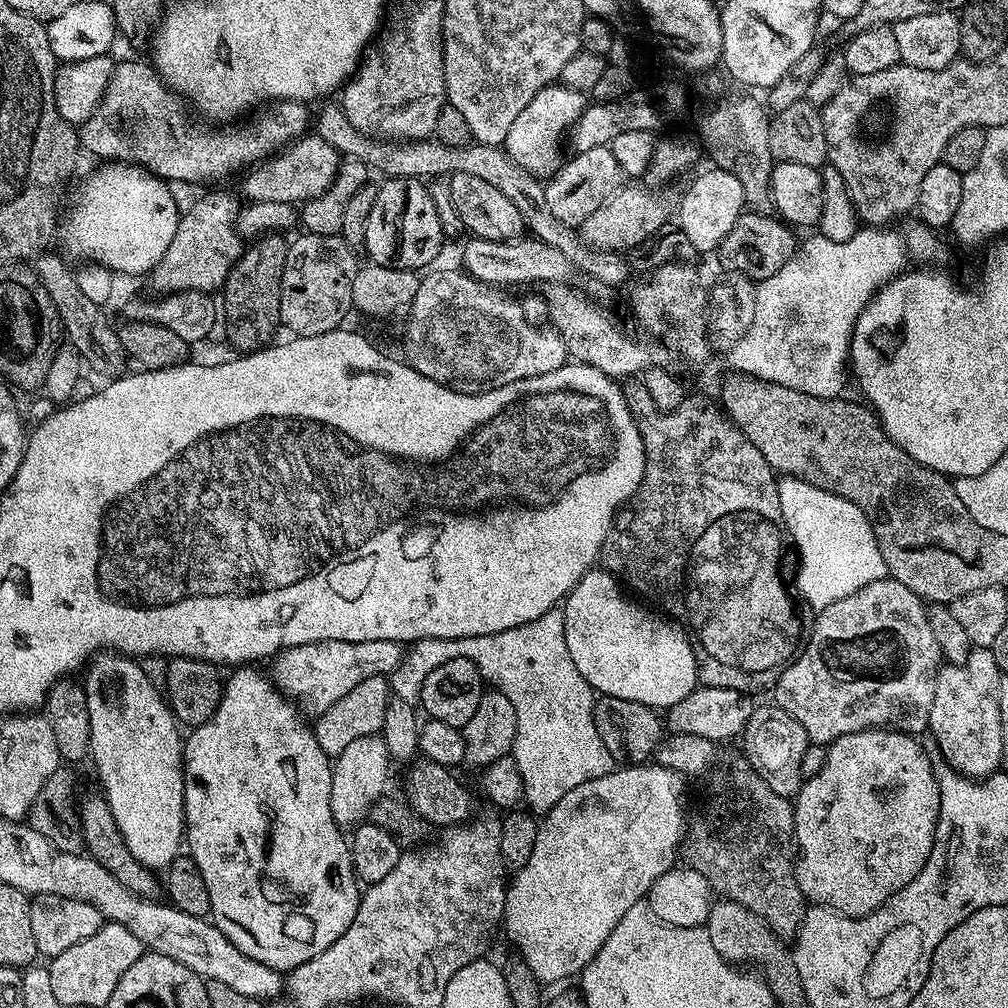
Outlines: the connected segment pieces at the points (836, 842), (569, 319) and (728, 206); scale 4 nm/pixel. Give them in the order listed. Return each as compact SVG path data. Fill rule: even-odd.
M887 727L866 728L862 732L846 734L833 744L827 745L826 766L818 770L818 774L807 777L800 787L799 794L794 798L794 848L798 855L795 857L796 881L802 890L805 901L813 905L830 908L842 916L869 916L876 908L880 908L891 896L898 894L926 866L932 853L932 845L936 842L936 824L940 821L940 781L937 769L932 769L926 753L920 749L919 739L909 733L889 730Z
M567 283L549 287L546 297L549 302L551 323L564 338L568 355L573 361L589 364L613 378L632 378L643 374L649 368L668 368L676 356L664 344L656 340L635 340L627 336L616 325L616 320L608 312L603 312L588 296L583 296L576 288L568 288ZM637 372L637 373L636 373Z
M715 166L710 170L700 173L689 186L688 190L681 193L677 211L676 222L679 222L679 231L693 243L697 253L712 253L719 246L726 234L733 229L740 217L743 215L746 203L740 180L730 171Z

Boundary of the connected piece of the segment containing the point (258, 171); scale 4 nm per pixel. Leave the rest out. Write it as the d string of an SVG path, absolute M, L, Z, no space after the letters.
M304 134L281 147L271 158L257 163L244 180L244 192L252 202L269 200L296 206L327 190L335 182L341 163L342 153L330 142L317 134Z

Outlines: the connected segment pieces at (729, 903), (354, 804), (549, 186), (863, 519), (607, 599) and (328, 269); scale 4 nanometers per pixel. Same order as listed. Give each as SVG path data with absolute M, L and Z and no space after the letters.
M720 898L709 910L706 927L710 942L714 942L714 950L718 950L724 960L737 966L758 966L764 979L768 981L769 988L776 995L777 1005L805 1003L804 983L798 974L795 955L790 951L789 945L787 948L784 945L787 943L774 935L754 913L732 900Z
M380 734L367 736L366 738L357 738L354 742L350 742L350 746L346 746L346 750L342 750L340 756L335 757L332 765L332 797L330 798L330 806L332 807L332 817L336 819L337 824L341 826L347 826L347 824L356 826L369 815L372 803L385 795L384 787L388 784L388 764L390 764L390 757L384 737Z
M608 146L577 152L571 158L573 160L565 159L561 163L551 179L544 184L544 190L551 213L561 222L578 226L586 222L586 218L590 218L590 214L594 214L602 202L620 191L625 174L618 166L618 158L614 158Z
M794 476L779 481L778 502L782 506L787 535L800 551L800 573L796 576L796 584L810 607L823 610L867 584L888 576L872 521L854 506L854 502Z
M600 566L572 587L562 604L566 650L578 666L578 674L597 693L630 699L655 710L670 709L698 687L691 639L681 625L647 612L643 603L627 600L620 591L616 577Z
M303 234L291 241L282 274L280 318L283 327L296 336L317 336L334 332L353 311L351 290L358 269L357 249L343 235L314 236Z

